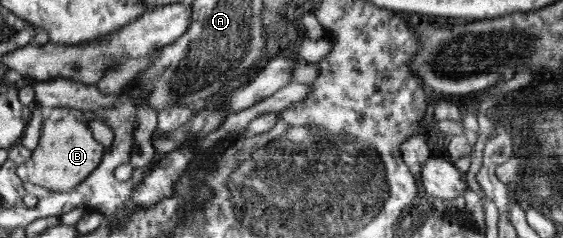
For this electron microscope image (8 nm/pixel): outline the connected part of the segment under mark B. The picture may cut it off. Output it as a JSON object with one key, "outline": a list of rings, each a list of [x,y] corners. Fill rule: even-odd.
{"outline":[[[57,107],[46,112],[41,126],[41,139],[32,151],[30,160],[20,162],[16,173],[21,180],[43,186],[53,192],[71,192],[79,187],[85,179],[101,164],[103,144],[97,144],[89,126],[87,118],[75,108]]]}

